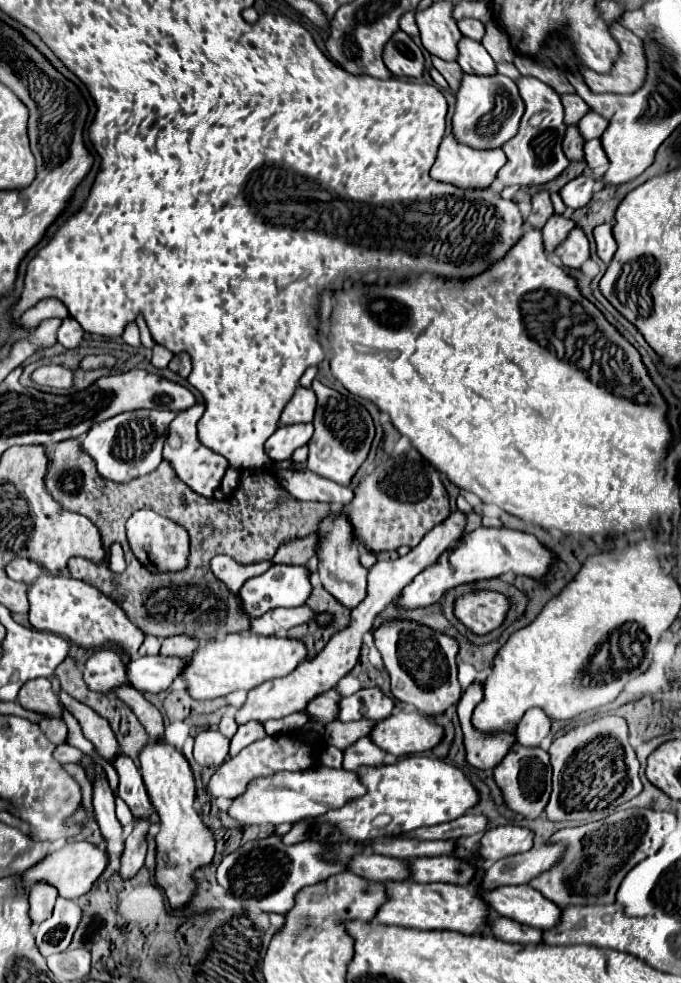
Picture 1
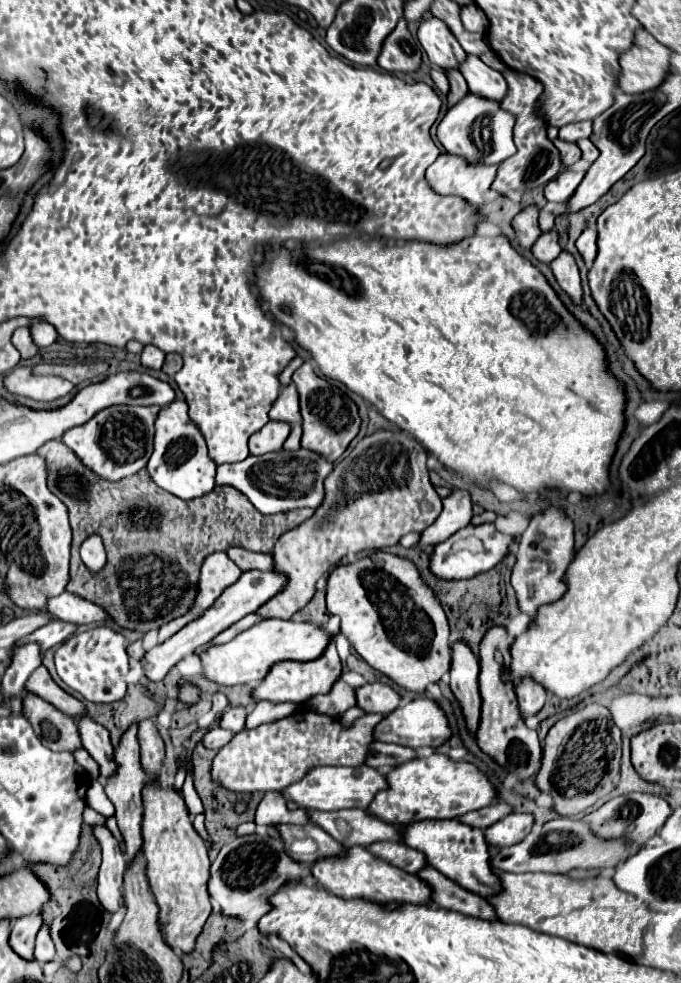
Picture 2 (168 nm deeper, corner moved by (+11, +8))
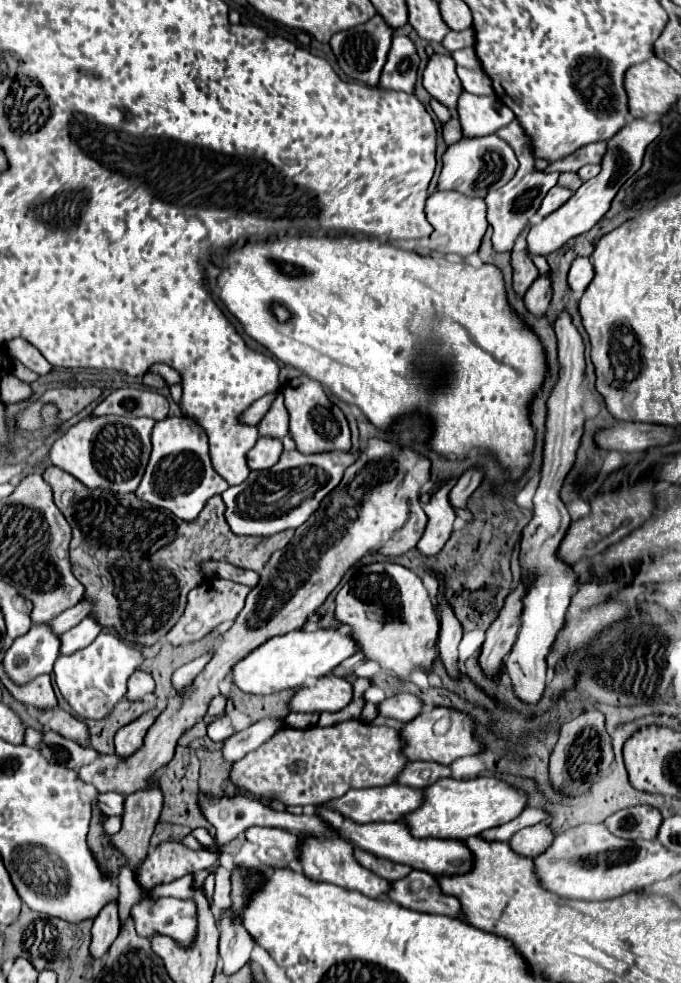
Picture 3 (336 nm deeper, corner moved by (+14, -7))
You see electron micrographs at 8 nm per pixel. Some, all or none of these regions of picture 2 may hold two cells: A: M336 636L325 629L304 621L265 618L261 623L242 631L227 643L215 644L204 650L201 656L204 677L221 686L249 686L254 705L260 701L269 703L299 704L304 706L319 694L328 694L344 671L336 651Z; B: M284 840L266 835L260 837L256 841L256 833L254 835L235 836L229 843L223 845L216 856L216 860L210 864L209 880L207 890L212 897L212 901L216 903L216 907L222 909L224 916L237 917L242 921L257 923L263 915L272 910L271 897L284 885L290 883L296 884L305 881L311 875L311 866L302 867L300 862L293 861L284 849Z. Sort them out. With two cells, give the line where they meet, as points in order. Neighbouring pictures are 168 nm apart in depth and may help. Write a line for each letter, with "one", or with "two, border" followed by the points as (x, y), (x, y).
A: two, border (331, 635), (326, 647), (314, 659), (279, 660), (264, 675), (263, 679), (251, 688)
B: one

